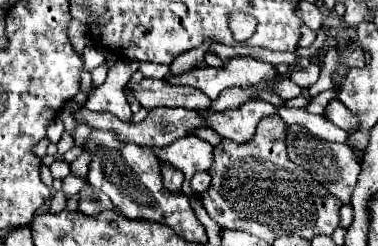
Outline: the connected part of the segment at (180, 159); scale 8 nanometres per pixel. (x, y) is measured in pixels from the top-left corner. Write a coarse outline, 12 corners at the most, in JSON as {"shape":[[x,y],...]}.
{"shape":[[185,136],[155,156],[189,180],[209,170],[213,146]]}

